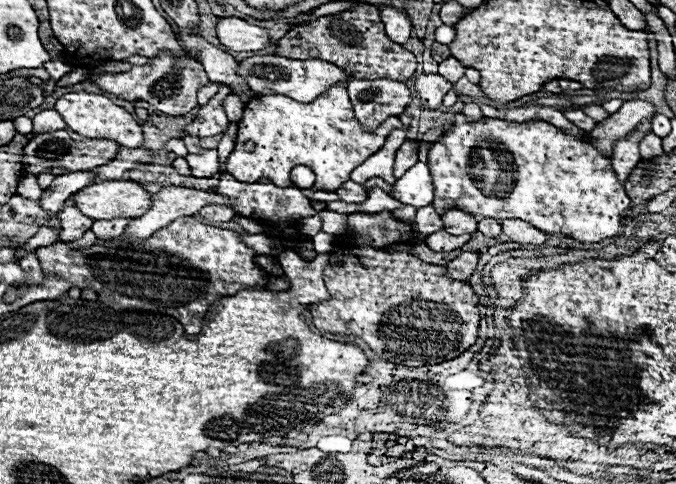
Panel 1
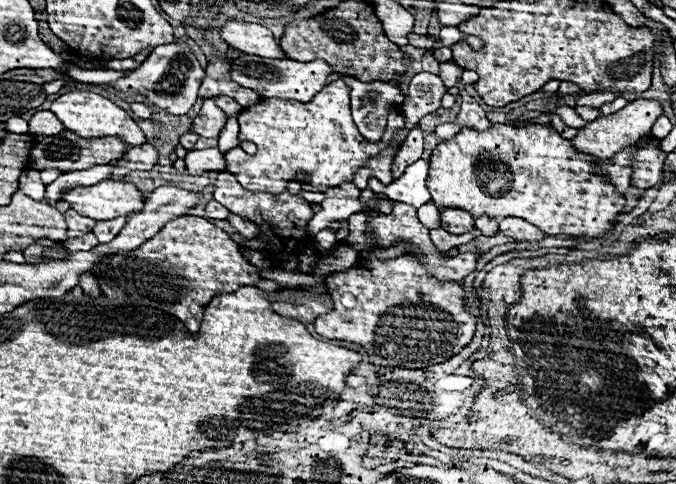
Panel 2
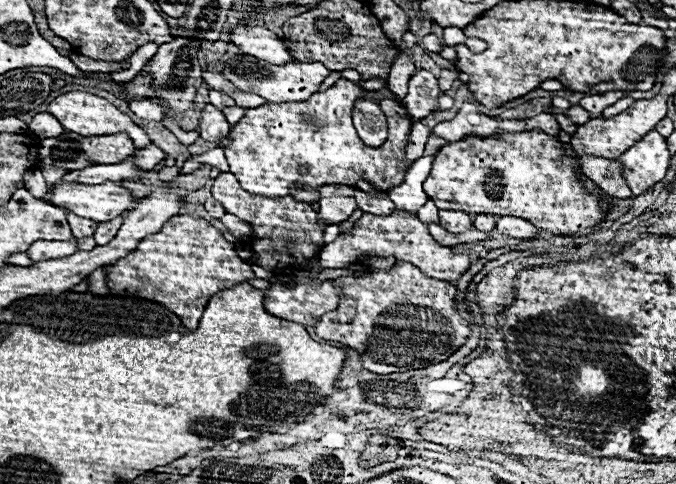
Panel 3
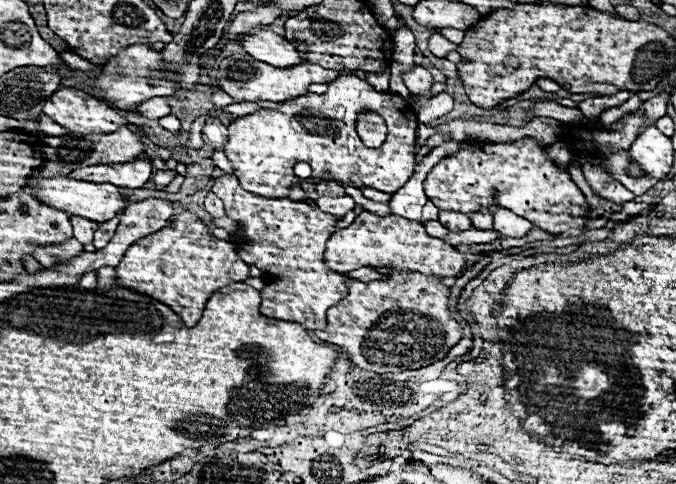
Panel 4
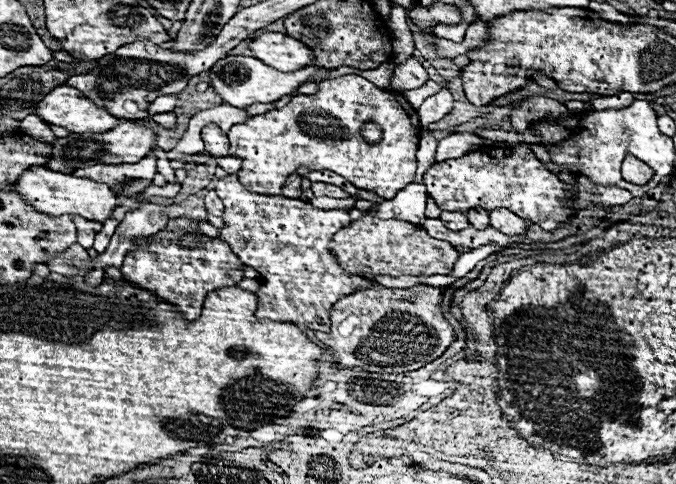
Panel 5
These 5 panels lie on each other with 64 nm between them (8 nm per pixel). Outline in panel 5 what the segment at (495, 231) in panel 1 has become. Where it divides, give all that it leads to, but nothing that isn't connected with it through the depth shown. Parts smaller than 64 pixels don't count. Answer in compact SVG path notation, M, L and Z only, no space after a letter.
M468 210L466 216L468 216L470 224L478 230L484 230L490 226L490 214L486 210Z

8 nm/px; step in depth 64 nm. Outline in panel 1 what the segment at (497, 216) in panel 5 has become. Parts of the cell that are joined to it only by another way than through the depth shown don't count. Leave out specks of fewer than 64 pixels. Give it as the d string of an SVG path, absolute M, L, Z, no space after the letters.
M508 218L508 220L502 220L500 224L502 224L502 232L510 236L512 242L518 242L518 244L544 244L548 240L544 232L536 230L534 226L530 226L524 220Z

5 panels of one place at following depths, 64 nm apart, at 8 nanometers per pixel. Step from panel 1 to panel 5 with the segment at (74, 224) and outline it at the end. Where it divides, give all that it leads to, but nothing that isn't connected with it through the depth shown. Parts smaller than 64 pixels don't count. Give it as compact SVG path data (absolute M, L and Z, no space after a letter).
M72 218L74 224L76 224L76 230L78 230L78 244L82 244L84 248L92 248L94 244L94 236L96 232L100 230L100 222L92 222L92 220L86 220L86 218Z

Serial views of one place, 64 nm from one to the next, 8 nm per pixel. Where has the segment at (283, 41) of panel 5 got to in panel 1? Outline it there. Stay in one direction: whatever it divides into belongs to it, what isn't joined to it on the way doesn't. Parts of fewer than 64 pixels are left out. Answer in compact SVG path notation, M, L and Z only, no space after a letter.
M220 18L216 22L216 36L222 46L234 52L254 52L270 46L268 34L254 24L240 18Z

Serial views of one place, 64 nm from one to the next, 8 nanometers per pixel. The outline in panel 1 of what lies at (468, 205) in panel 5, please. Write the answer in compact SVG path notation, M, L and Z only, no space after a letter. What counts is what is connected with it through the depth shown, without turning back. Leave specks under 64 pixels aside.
M460 112L456 114L452 128L428 150L428 168L434 182L432 204L438 214L446 214L446 210L454 208L476 218L518 218L546 234L574 238L584 244L622 236L622 220L632 204L624 184L612 170L608 156L580 136L568 136L544 120L508 122L500 118L482 118L474 122Z

